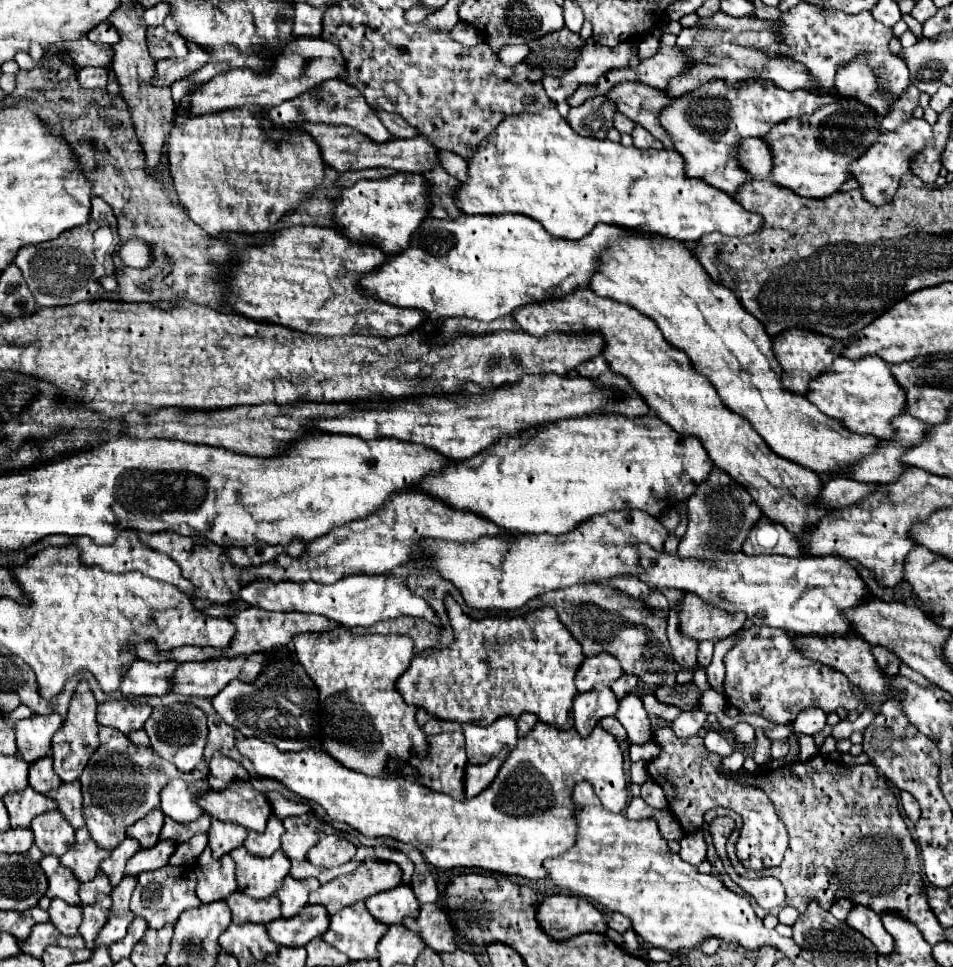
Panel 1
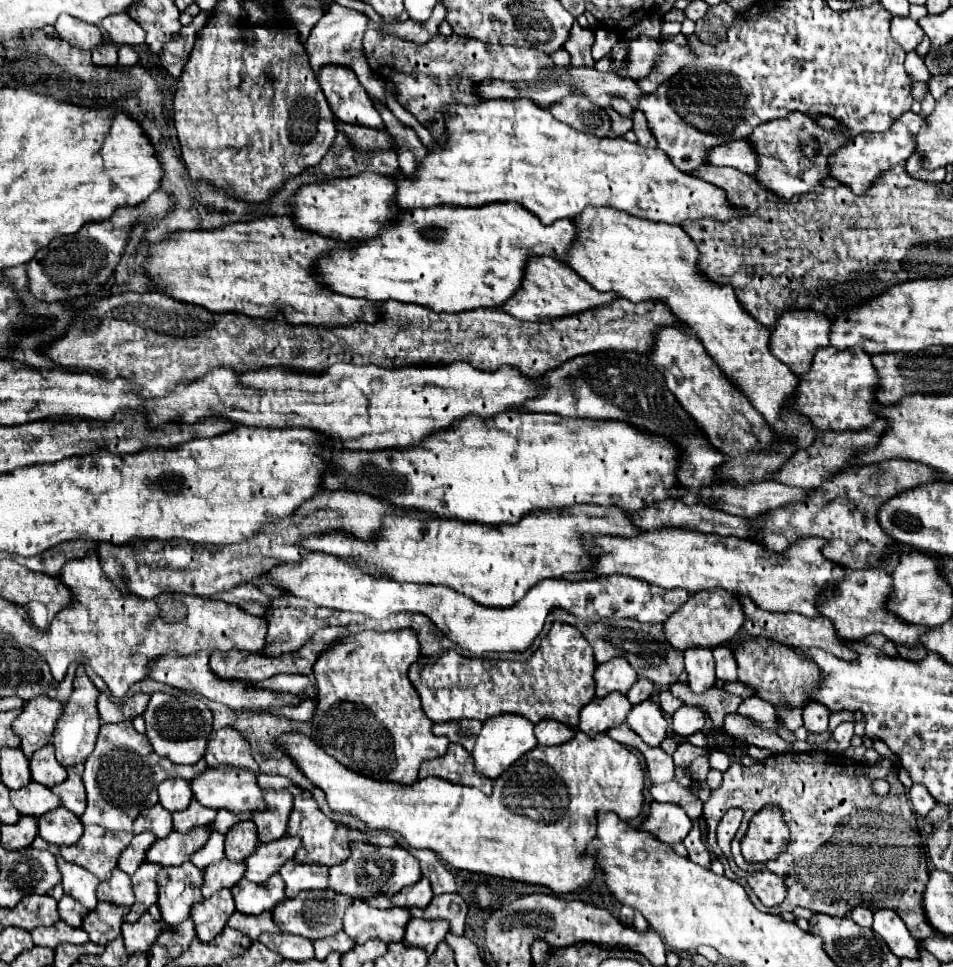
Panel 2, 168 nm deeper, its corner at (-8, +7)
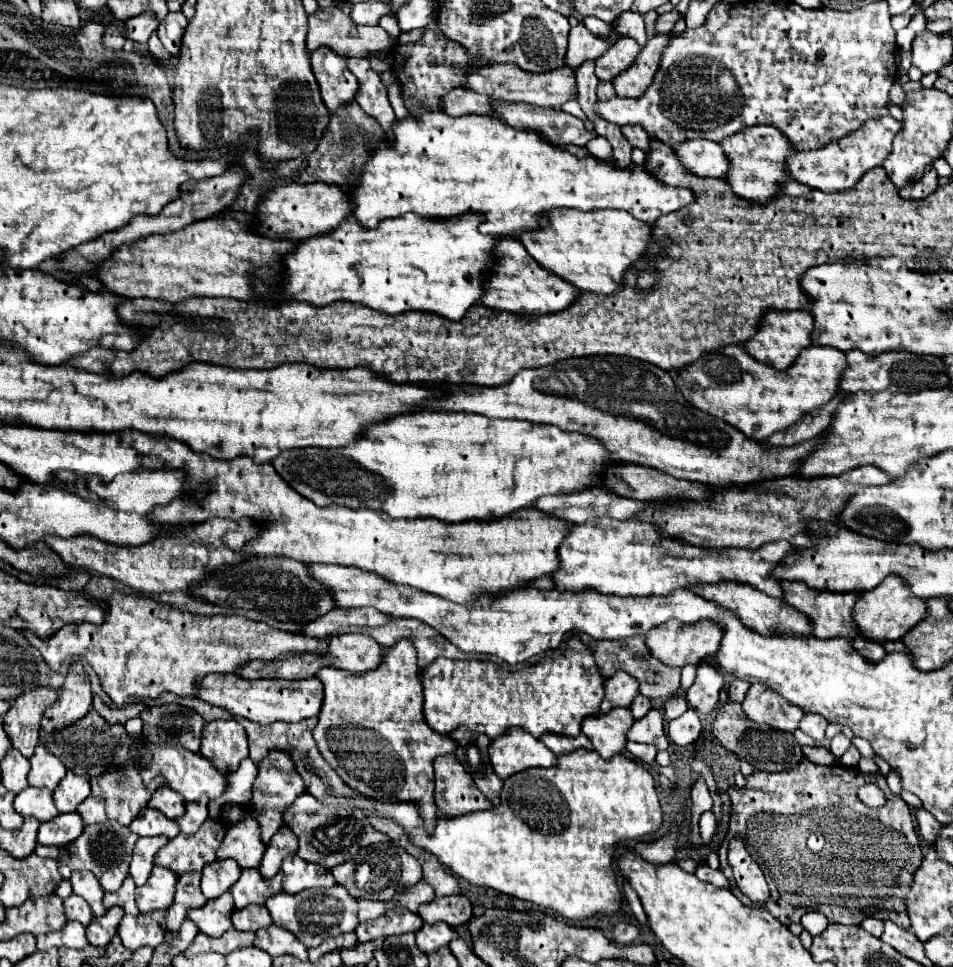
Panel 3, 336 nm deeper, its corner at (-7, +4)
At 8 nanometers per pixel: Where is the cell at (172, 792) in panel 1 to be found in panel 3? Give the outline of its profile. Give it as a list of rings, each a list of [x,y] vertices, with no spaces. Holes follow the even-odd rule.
[[[160,786],[154,792],[154,796],[152,796],[152,800],[150,800],[148,806],[160,810],[170,820],[176,820],[184,812],[184,800],[182,800],[182,796],[178,792],[174,792],[174,790],[166,788],[166,786]]]

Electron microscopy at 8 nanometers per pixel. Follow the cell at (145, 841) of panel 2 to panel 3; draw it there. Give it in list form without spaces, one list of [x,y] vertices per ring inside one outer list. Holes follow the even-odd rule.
[[[166,836],[138,838],[136,848],[134,848],[134,856],[132,856],[132,864],[130,864],[130,876],[134,878],[136,886],[142,886],[148,880],[148,876],[154,868],[154,856],[166,842],[168,842]]]

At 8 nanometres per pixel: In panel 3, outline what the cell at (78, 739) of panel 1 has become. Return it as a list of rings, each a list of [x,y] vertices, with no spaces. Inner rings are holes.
[[[72,662],[68,668],[68,676],[58,692],[58,700],[54,706],[46,708],[42,716],[42,732],[60,730],[82,716],[92,706],[92,692],[90,692],[90,678],[82,668],[82,662]]]

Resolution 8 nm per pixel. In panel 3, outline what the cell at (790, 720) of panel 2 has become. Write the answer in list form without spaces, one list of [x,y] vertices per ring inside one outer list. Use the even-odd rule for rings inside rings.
[[[764,684],[750,686],[742,708],[752,722],[764,722],[776,730],[786,732],[794,732],[798,728],[800,718],[804,716],[800,708],[796,708]]]

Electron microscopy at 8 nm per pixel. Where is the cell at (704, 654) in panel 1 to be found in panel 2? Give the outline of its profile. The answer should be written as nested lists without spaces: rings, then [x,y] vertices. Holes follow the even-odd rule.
[[[717,645],[713,649],[713,657],[717,665],[717,677],[721,681],[737,681],[737,663],[735,663],[733,651],[723,645]]]

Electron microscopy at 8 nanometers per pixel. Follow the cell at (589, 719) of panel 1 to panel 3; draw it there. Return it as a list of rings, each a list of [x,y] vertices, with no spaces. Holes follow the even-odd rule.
[[[614,708],[608,714],[590,716],[582,724],[582,732],[590,738],[594,750],[600,756],[616,756],[626,748],[626,732],[634,724],[634,718],[628,708]]]

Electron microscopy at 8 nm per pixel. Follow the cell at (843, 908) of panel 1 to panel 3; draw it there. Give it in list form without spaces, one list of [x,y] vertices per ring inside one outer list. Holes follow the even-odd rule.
[[[866,918],[864,922],[862,922],[862,928],[866,930],[866,932],[870,932],[872,936],[876,936],[876,938],[880,938],[882,936],[882,920],[878,920],[878,918]]]

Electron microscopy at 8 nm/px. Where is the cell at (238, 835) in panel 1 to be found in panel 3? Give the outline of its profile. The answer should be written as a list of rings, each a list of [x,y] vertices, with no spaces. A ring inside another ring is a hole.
[[[246,816],[242,824],[232,824],[218,848],[218,860],[232,858],[242,868],[254,868],[262,862],[266,846],[260,840],[258,822]]]

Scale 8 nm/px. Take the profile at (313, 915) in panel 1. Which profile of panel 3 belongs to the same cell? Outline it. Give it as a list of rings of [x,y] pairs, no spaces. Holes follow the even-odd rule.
[[[342,886],[332,888],[310,888],[306,892],[298,892],[294,896],[286,892],[278,892],[266,900],[266,908],[272,914],[276,926],[292,932],[304,946],[318,946],[330,936],[338,936],[340,932],[354,932],[358,926],[358,904]]]

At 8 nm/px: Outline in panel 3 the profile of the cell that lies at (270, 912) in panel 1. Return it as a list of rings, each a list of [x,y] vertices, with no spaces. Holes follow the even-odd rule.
[[[258,868],[242,870],[238,884],[230,888],[236,908],[244,908],[248,904],[264,904],[272,894],[282,890],[282,874],[272,880],[264,880]]]

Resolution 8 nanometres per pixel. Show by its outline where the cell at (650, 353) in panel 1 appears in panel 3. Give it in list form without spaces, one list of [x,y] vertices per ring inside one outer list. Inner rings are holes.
[[[504,236],[494,246],[494,268],[490,270],[490,280],[486,280],[486,292],[482,294],[482,304],[494,310],[514,312],[518,316],[524,314],[554,314],[570,306],[578,296],[578,290],[570,286],[566,280],[558,278],[552,272],[546,272],[516,240],[514,236]]]

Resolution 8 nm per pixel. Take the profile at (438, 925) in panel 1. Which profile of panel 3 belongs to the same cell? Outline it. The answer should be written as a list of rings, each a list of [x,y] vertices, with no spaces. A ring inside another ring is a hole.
[[[442,896],[430,904],[422,904],[418,915],[424,923],[446,922],[448,926],[460,926],[472,918],[472,902],[466,896]]]

